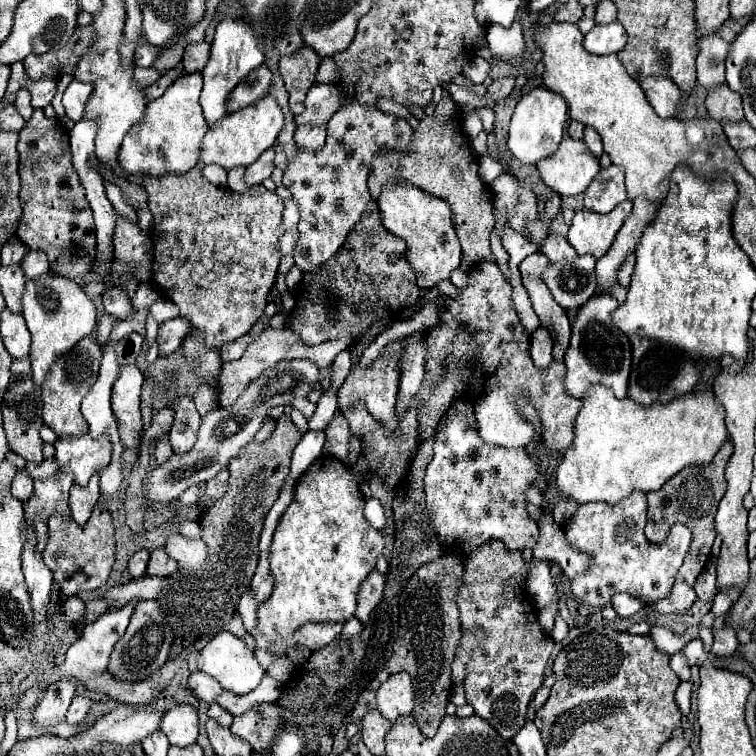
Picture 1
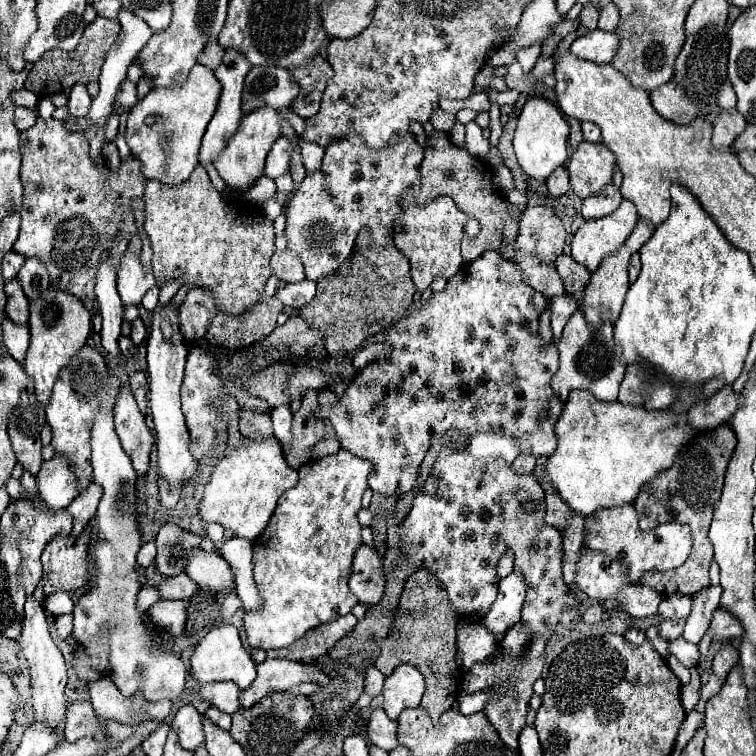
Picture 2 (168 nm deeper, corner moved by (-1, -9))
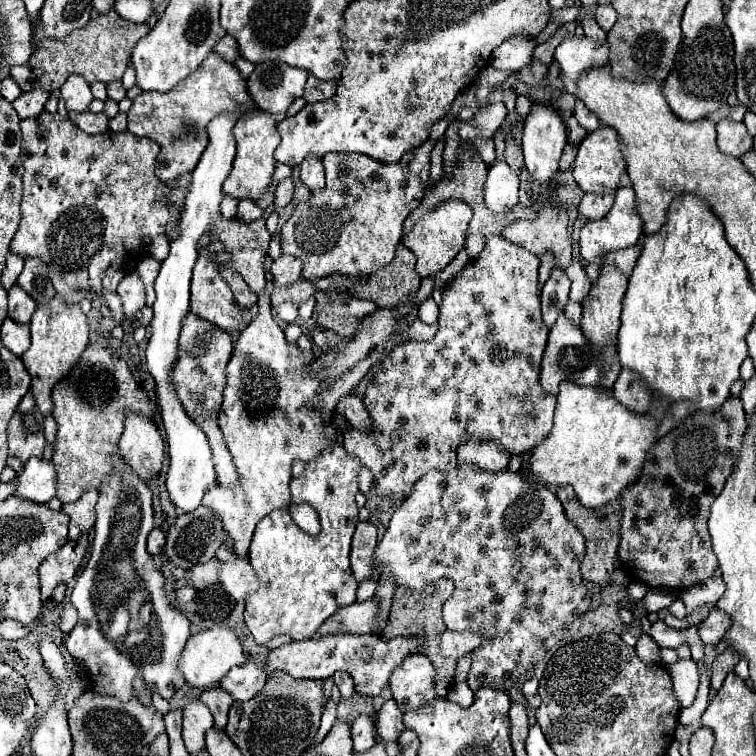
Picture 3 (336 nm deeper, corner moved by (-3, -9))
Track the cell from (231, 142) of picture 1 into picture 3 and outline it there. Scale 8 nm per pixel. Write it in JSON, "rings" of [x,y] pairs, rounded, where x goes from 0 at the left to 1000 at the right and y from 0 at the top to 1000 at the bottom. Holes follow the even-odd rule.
{"rings":[[[325,147],[310,165],[310,181],[312,181],[312,208],[310,208],[310,221],[296,239],[296,255],[312,263],[341,263],[349,258],[357,247],[365,210],[362,200],[370,192],[370,176],[365,173],[365,160],[360,149],[347,149],[347,147]]]}

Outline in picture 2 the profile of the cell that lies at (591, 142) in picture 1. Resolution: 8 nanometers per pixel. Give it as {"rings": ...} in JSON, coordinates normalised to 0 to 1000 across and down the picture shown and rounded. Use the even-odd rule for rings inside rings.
{"rings":[[[770,163],[770,176],[772,176],[772,187],[778,189],[794,189],[796,181],[794,181],[794,171],[786,165],[786,163]]]}

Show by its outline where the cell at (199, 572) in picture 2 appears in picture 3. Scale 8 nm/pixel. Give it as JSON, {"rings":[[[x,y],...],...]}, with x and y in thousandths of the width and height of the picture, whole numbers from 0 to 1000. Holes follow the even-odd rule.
{"rings":[[[315,737],[310,742],[294,745],[291,771],[296,774],[296,782],[307,792],[323,795],[325,787],[331,787],[331,784],[336,784],[341,779],[341,761],[336,758],[328,739]]]}

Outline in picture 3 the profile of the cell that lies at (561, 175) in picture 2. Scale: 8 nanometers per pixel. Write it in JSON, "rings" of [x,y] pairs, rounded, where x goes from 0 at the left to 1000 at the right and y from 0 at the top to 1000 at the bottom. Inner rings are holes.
{"rings":[[[749,189],[749,197],[746,197],[743,210],[741,210],[741,226],[749,226],[749,224],[754,224],[754,221],[759,218],[762,197],[765,197],[765,192],[759,192],[759,189]]]}

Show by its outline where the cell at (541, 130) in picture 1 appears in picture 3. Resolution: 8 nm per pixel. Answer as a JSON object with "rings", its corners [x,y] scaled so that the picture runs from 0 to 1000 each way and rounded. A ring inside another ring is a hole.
{"rings":[[[704,139],[690,179],[693,213],[706,239],[728,239],[738,226],[743,197],[751,187],[741,152],[722,139]]]}

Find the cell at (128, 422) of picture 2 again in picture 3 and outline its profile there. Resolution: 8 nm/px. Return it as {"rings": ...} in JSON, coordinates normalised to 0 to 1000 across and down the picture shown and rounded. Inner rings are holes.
{"rings":[[[169,546],[159,578],[159,602],[188,636],[206,631],[217,610],[217,581],[209,565],[196,552]]]}

